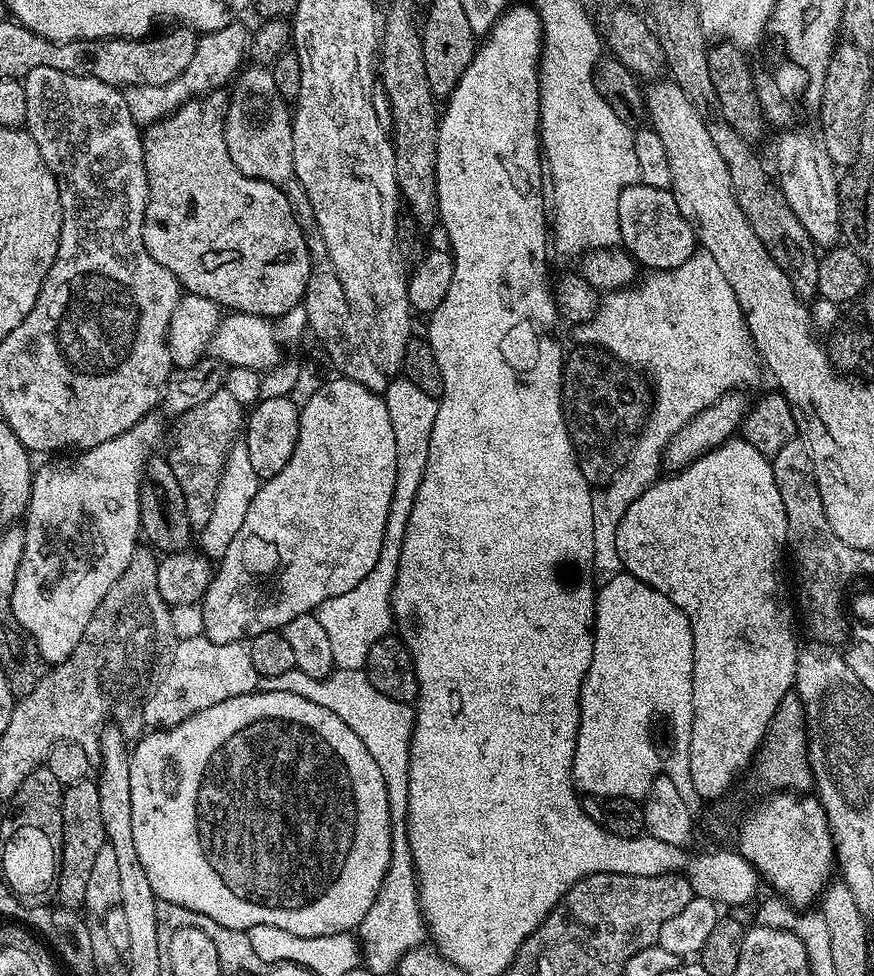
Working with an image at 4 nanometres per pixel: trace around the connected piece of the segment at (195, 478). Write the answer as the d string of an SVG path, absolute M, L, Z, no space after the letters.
M224 388L210 394L210 398L200 406L194 406L194 410L175 417L176 429L170 432L172 449L166 452L166 459L174 470L174 478L178 478L178 486L182 486L182 498L186 498L186 514L193 530L204 528L206 522L210 522L210 510L214 506L214 494L218 494L224 458L234 443L232 435L241 431L245 420L246 412L238 398Z

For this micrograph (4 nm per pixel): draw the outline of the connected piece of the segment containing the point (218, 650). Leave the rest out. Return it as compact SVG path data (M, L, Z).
M205 635L182 640L177 643L170 666L156 689L143 701L144 720L152 730L173 728L210 706L218 706L218 702L247 696L257 688L254 662L250 662L250 654L243 643L219 644Z

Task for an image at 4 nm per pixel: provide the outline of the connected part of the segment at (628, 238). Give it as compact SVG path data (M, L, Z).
M643 182L629 184L618 198L618 222L623 247L637 263L648 260L652 270L676 268L697 251L698 237L693 225L678 210L671 191Z

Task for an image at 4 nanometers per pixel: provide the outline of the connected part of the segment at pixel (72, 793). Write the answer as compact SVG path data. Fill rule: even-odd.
M89 778L74 782L64 789L62 798L62 850L60 851L60 872L56 876L55 895L66 908L79 909L86 898L86 885L94 867L98 850L106 847L106 837L102 826L102 802L98 802L99 783Z

